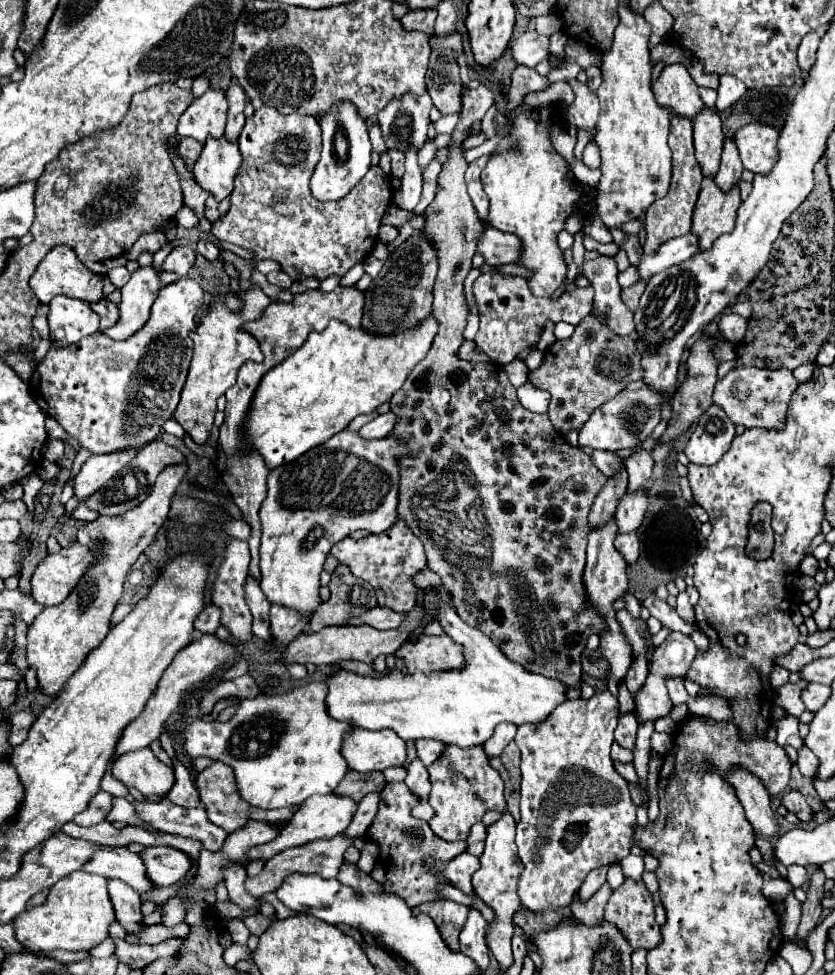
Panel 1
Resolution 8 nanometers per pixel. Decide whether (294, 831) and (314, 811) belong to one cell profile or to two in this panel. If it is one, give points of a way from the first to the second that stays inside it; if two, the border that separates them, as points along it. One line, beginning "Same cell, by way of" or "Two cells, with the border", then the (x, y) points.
Same cell, by way of (307, 833)

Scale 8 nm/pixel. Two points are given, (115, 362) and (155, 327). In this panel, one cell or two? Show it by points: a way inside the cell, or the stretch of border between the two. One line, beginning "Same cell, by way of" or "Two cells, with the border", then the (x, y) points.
Same cell, by way of (131, 345)

